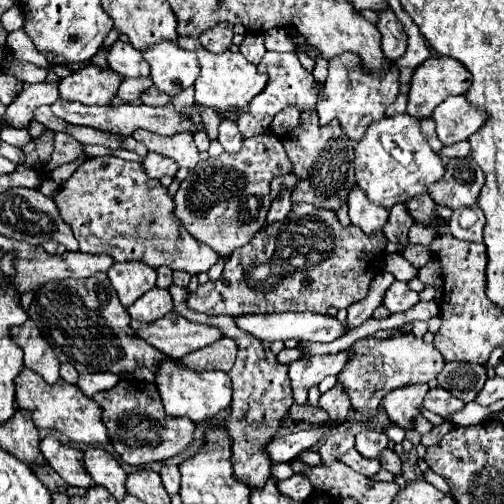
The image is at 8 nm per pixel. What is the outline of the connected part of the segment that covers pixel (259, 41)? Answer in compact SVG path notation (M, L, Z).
M246 33L246 39L244 43L240 45L240 51L244 53L244 57L250 61L250 63L258 63L264 53L266 53L266 47L264 47L264 35L260 33Z

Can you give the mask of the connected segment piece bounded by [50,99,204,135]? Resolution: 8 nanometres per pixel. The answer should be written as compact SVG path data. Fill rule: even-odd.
M58 99L56 103L50 105L52 113L72 125L88 125L94 129L102 129L102 131L110 131L110 133L120 133L120 135L132 135L136 129L148 129L152 133L158 135L174 135L174 133L182 133L182 131L202 131L202 125L194 125L190 119L182 119L182 115L174 109L172 103L162 105L162 107L148 107L148 105L118 105L118 107L86 107L80 103L68 103L64 99Z

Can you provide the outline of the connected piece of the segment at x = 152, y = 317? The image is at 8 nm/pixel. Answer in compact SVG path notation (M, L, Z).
M156 287L156 289L150 289L148 293L144 293L134 305L130 305L128 313L136 321L152 323L172 309L174 309L174 305L172 305L172 297L170 297L168 289Z

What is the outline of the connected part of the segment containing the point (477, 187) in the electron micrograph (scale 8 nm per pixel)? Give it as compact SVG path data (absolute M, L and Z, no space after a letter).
M450 159L444 177L432 187L428 187L428 193L438 205L460 209L478 203L482 185L484 173L474 163L474 159Z

